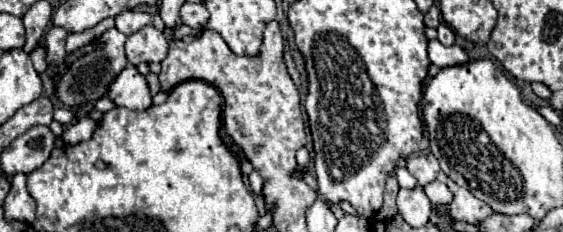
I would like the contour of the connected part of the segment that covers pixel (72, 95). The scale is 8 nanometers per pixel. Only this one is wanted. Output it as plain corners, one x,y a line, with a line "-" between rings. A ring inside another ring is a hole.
110,30
110,32
104,32
100,38
100,42
104,42
104,48
98,48
90,54
84,54
82,58
78,58
68,70
66,74
60,78
58,86
56,86
56,96
58,100
64,104
64,106
82,106
86,102
94,104
98,98
106,96
106,88
108,84
120,74
120,70
128,64
126,60
126,52
124,52
124,42
126,42
126,36
122,32
116,32
116,30

